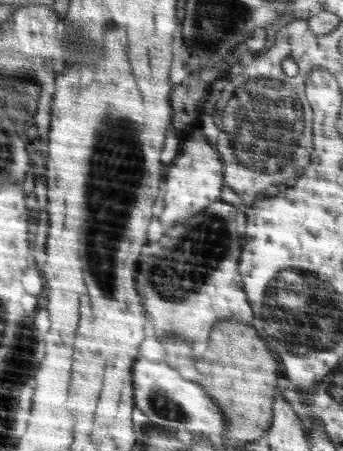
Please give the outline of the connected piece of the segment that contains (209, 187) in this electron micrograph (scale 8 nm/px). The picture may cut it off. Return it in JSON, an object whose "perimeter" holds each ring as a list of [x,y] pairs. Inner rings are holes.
{"perimeter":[[[194,130],[188,134],[188,138],[182,142],[180,152],[172,166],[168,168],[168,180],[166,180],[166,206],[160,214],[160,222],[166,228],[174,226],[180,220],[186,220],[198,212],[202,212],[206,206],[210,206],[214,200],[220,198],[222,190],[222,160],[214,146],[210,146],[204,140],[204,134],[200,130]]]}

